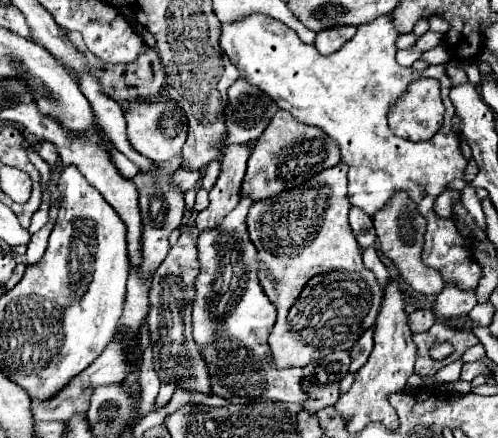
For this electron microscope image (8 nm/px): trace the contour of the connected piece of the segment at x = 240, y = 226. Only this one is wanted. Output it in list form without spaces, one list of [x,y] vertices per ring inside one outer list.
[[[240,199],[238,207],[226,215],[222,227],[214,231],[202,231],[198,235],[198,261],[200,273],[194,281],[194,311],[192,311],[192,337],[194,343],[200,345],[202,359],[206,361],[210,375],[210,389],[214,395],[228,399],[230,403],[248,403],[252,399],[270,399],[270,401],[286,401],[286,403],[304,403],[306,395],[300,387],[302,371],[298,367],[278,369],[270,355],[268,335],[276,323],[274,305],[266,299],[260,283],[258,283],[258,251],[250,243],[246,235],[246,211],[252,205],[252,199]]]

